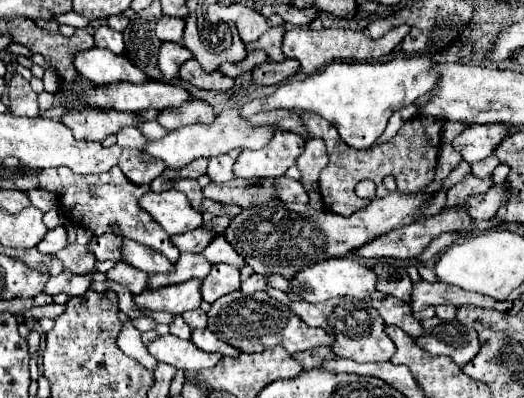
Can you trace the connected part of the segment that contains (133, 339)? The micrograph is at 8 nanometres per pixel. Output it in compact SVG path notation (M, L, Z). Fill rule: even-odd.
M129 320L125 322L125 326L123 326L123 330L121 330L119 338L117 338L117 344L119 344L119 348L121 348L127 356L135 358L135 360L137 360L139 364L143 364L145 368L155 370L157 360L147 352L145 344L141 342L141 332L139 332Z

